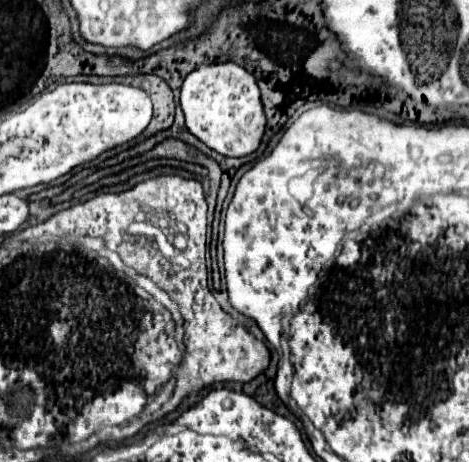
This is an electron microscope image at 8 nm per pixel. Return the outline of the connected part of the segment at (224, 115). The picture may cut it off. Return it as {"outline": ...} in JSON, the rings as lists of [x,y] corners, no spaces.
{"outline":[[[235,62],[197,66],[183,81],[180,105],[186,128],[219,154],[247,156],[257,150],[265,130],[265,116],[259,98],[259,86],[253,74],[243,66]]]}

